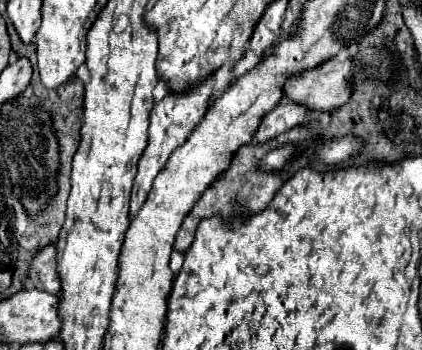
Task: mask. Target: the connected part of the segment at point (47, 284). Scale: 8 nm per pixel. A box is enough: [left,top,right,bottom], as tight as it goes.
[28,244,60,292]

